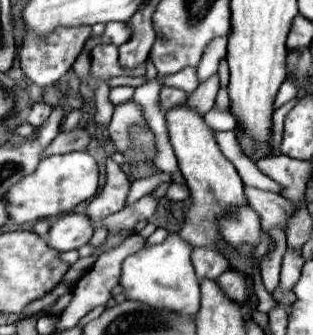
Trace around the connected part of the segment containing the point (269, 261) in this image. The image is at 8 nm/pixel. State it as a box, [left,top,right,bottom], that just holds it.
[260,230,287,293]

